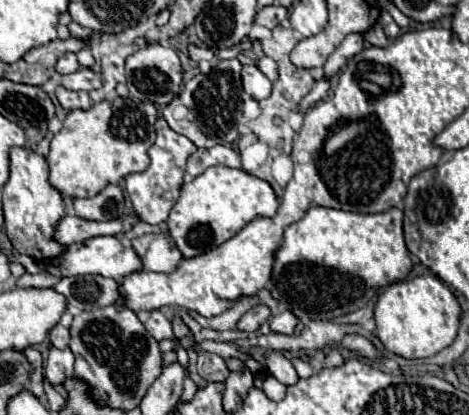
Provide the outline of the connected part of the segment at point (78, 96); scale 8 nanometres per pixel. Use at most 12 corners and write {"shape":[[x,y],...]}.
{"shape":[[56,87],[62,109],[88,109],[92,99],[86,91]]}

